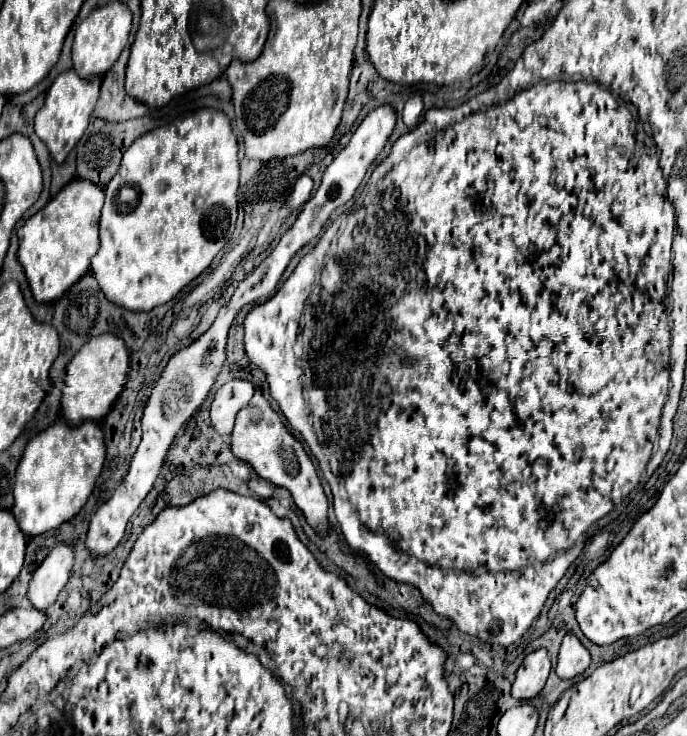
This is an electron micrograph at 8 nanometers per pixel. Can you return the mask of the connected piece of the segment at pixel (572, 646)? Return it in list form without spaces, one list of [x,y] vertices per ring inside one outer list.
[[[567,634],[563,638],[559,658],[557,658],[557,668],[555,668],[557,676],[561,680],[573,680],[587,670],[589,662],[591,662],[591,656],[585,650],[585,646],[573,634]]]

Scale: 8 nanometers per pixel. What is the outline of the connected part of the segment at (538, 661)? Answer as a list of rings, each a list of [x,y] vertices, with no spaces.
[[[537,650],[525,656],[523,664],[517,670],[517,678],[511,686],[511,696],[521,702],[533,700],[545,686],[545,680],[551,672],[551,660],[547,650]]]

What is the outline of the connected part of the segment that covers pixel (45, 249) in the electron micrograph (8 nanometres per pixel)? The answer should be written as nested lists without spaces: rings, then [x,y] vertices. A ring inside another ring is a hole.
[[[75,178],[17,230],[17,258],[27,274],[37,302],[55,302],[65,290],[83,278],[83,274],[89,272],[89,262],[99,250],[99,218],[103,200],[105,192],[101,186]]]

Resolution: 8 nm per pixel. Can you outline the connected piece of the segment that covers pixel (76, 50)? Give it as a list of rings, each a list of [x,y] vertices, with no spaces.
[[[109,2],[95,8],[75,30],[73,40],[73,68],[83,76],[103,76],[119,58],[131,32],[131,10],[121,2]]]

